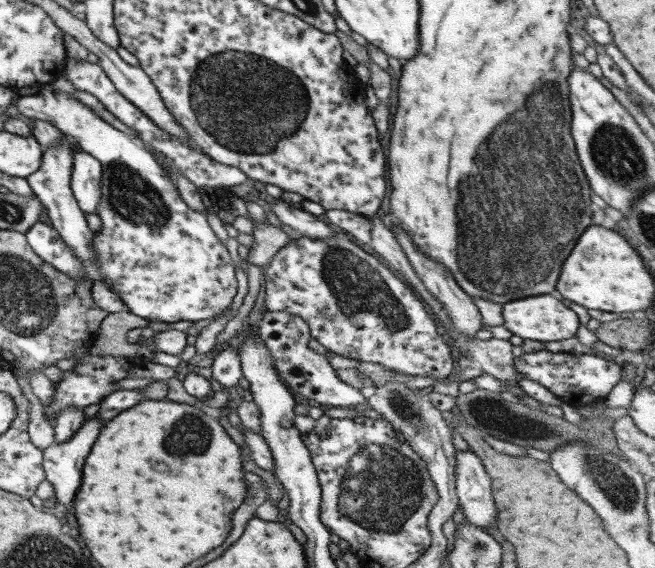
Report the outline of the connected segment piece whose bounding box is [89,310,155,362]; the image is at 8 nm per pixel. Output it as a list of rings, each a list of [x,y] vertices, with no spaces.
[[[128,311],[112,312],[101,323],[96,341],[89,348],[92,356],[140,356],[143,361],[154,361],[154,350],[141,342],[129,343],[126,333],[132,328],[143,328],[150,321]]]

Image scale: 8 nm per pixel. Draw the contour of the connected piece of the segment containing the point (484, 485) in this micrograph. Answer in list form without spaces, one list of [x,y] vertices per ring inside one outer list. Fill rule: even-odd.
[[[473,450],[457,451],[456,458],[455,487],[462,514],[468,523],[488,533],[498,527],[490,475]]]

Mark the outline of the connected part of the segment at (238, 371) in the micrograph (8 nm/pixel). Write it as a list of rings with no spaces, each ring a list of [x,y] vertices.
[[[232,346],[222,350],[214,358],[211,370],[211,378],[217,388],[236,386],[243,376],[238,350]]]

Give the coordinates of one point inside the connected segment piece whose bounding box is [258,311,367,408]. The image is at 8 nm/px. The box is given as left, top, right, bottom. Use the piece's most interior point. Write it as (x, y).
(306, 372)

